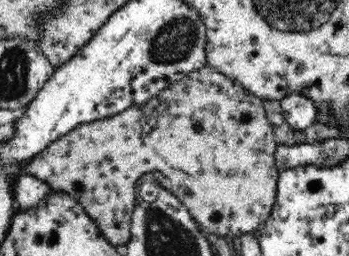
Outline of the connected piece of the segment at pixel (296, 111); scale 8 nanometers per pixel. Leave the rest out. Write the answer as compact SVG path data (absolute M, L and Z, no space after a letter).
M291 91L279 103L282 116L293 129L303 131L316 123L318 108L315 107L312 99L301 95L299 91Z

